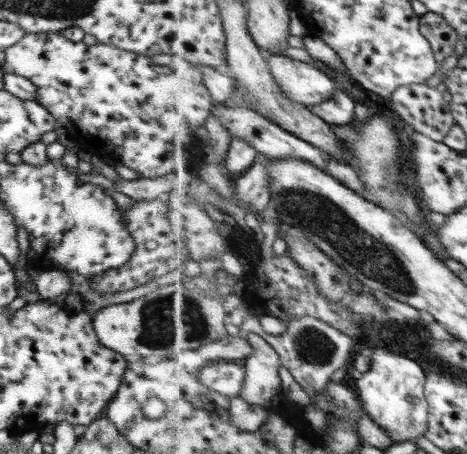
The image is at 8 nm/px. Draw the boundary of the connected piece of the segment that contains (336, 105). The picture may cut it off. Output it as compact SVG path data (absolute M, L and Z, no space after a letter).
M337 89L333 98L313 106L313 110L331 125L346 125L355 121L357 103L347 92Z

